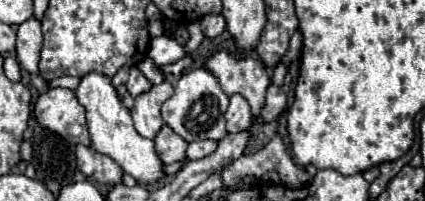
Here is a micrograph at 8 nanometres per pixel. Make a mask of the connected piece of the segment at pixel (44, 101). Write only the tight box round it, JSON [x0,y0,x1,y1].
[34,87,90,147]

